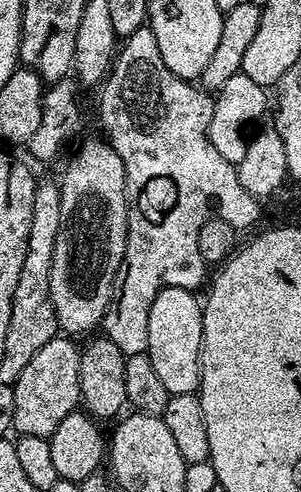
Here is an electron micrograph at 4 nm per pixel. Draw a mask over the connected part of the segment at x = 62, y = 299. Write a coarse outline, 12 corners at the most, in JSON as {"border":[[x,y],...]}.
{"border":[[85,141],[59,184],[60,332],[105,317],[125,254],[123,159]]}

